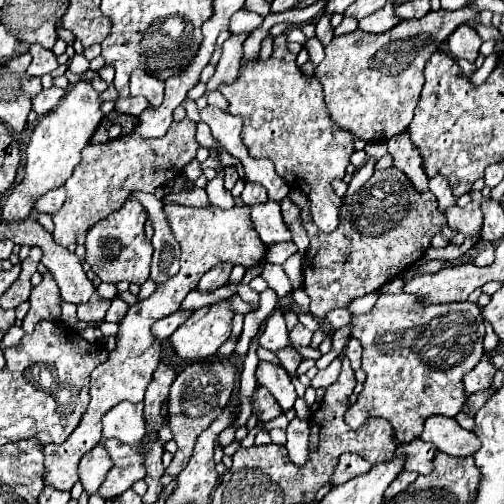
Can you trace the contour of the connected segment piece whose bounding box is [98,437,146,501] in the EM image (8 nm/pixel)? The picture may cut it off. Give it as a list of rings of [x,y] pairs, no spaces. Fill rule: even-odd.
[[[146,437],[138,447],[122,445],[118,439],[106,439],[104,445],[114,461],[114,467],[110,469],[106,481],[98,489],[98,495],[106,501],[122,495],[138,479],[146,477],[146,469],[142,463],[142,455],[146,453]]]

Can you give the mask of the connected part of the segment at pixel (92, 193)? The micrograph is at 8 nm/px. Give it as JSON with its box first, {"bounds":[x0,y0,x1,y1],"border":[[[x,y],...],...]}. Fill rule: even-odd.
{"bounds":[52,117,198,247],"border":[[[184,117],[182,121],[174,121],[168,129],[168,133],[160,139],[142,139],[140,135],[126,135],[126,137],[118,137],[112,139],[108,143],[90,143],[84,151],[82,151],[82,161],[80,165],[74,169],[72,177],[64,183],[66,189],[66,203],[62,205],[62,209],[58,213],[52,215],[54,219],[54,241],[68,247],[70,243],[76,241],[76,237],[84,231],[88,231],[96,221],[108,217],[110,213],[118,211],[124,201],[128,199],[130,191],[146,191],[146,193],[154,193],[156,187],[162,187],[166,181],[176,179],[182,175],[182,169],[196,157],[196,149],[198,149],[198,141],[194,139],[196,133],[196,123],[190,121],[188,117]]]}

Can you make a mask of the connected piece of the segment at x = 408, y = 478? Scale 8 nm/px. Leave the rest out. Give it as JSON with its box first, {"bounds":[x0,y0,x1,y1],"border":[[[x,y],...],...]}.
{"bounds":[384,471,418,499],"border":[[[402,471],[402,473],[398,473],[398,477],[388,485],[388,489],[384,491],[384,497],[386,499],[392,499],[392,497],[396,497],[400,491],[404,491],[410,483],[414,483],[414,479],[416,479],[418,475],[414,475],[414,473],[410,473],[410,471]]]}

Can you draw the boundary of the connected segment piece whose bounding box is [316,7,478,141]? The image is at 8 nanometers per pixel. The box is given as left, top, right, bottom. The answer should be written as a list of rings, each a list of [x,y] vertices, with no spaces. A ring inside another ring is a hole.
[[[470,7],[458,11],[440,9],[430,11],[422,19],[408,19],[382,35],[368,35],[360,29],[334,35],[326,47],[326,59],[316,69],[316,79],[324,85],[332,121],[364,141],[386,141],[406,131],[424,85],[426,61],[458,25],[474,21],[478,21],[478,11]]]

